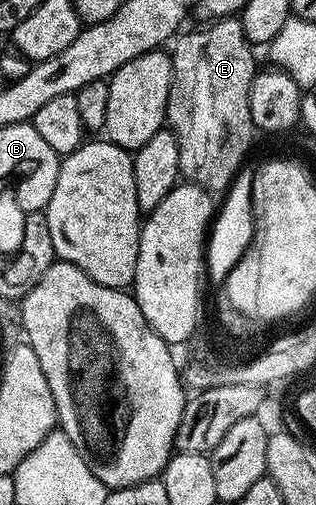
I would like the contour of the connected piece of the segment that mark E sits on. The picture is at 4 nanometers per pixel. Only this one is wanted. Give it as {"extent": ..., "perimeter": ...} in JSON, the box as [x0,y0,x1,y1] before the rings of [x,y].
{"extent":[166,16,256,191],"perimeter":[[[237,16],[223,17],[221,21],[212,21],[201,27],[203,29],[194,29],[191,33],[183,32],[173,42],[173,45],[175,44],[174,49],[172,48],[174,85],[170,88],[168,95],[166,121],[178,137],[179,174],[187,182],[200,185],[207,191],[215,191],[214,189],[226,191],[247,160],[245,159],[246,152],[249,151],[250,144],[256,136],[250,110],[250,88],[256,72],[255,50],[246,37],[244,27]]]}

